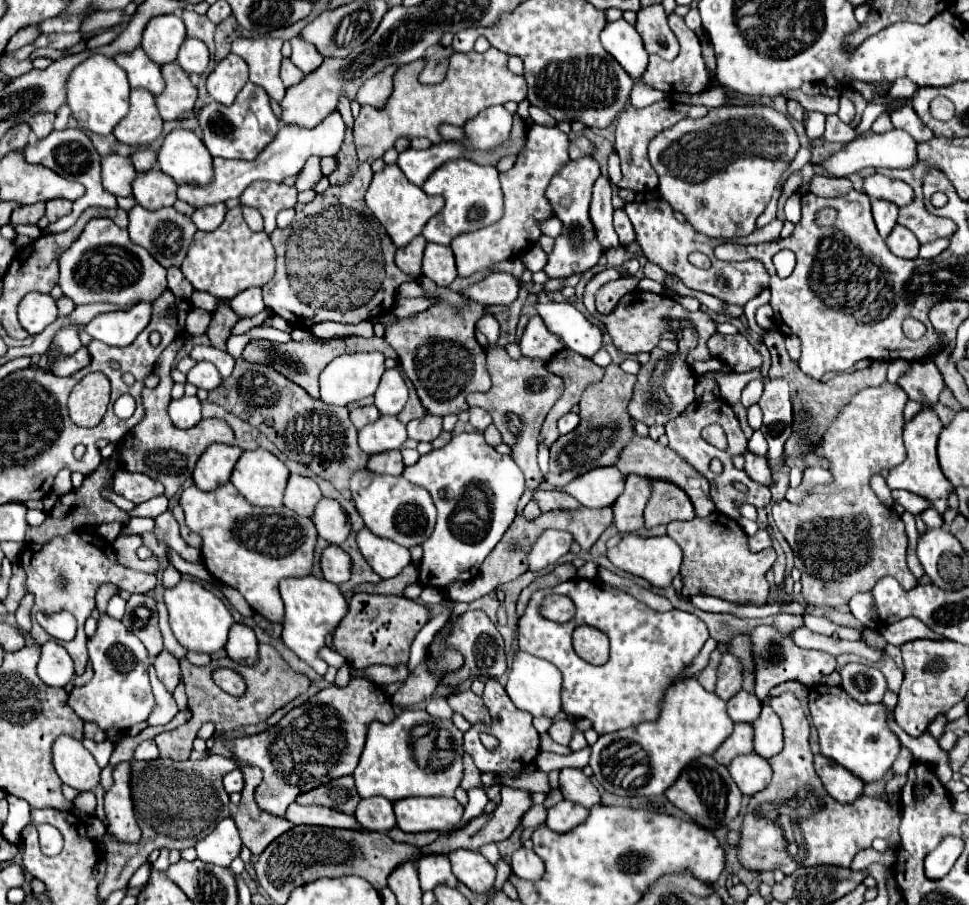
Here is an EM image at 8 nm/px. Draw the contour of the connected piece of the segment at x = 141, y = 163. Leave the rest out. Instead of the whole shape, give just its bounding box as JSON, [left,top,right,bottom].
[132,149,158,173]

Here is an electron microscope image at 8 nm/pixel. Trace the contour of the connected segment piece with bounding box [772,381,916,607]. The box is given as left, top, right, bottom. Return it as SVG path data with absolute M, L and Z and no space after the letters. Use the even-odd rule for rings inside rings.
M882 383L876 389L864 389L856 397L852 397L850 405L840 411L840 417L830 425L828 433L824 435L826 457L830 459L830 471L834 475L834 483L828 487L816 487L802 505L790 505L788 501L778 501L772 505L772 517L786 537L788 545L794 551L796 569L802 573L802 597L808 605L824 605L824 607L840 607L848 605L848 601L860 593L870 591L878 579L890 575L894 577L904 589L914 589L916 577L910 573L906 565L906 547L908 537L904 531L904 523L900 515L878 501L876 493L870 489L872 475L880 473L882 469L896 467L904 461L906 449L902 441L902 427L904 427L904 405L908 395L898 383Z

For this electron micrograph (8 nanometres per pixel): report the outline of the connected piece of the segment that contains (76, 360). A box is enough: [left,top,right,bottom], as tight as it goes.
[48,347,88,377]

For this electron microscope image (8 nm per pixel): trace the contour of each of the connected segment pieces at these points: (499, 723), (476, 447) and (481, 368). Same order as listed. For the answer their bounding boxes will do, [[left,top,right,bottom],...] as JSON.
[[464,679,540,775],[404,433,524,589],[378,301,490,415]]

